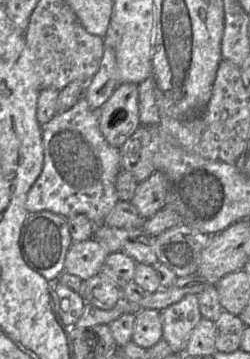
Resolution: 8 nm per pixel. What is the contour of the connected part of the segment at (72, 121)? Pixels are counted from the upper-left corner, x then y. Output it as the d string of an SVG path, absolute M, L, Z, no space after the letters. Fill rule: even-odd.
M82 96L77 103L62 114L54 117L42 127L43 168L27 193L25 207L27 212L50 211L65 218L82 214L95 227L102 226L105 217L120 200L115 183L120 167L120 150L111 146L103 137L99 128L98 110L93 110Z

